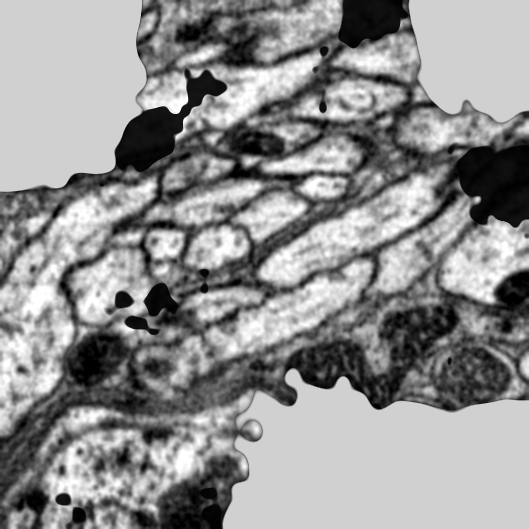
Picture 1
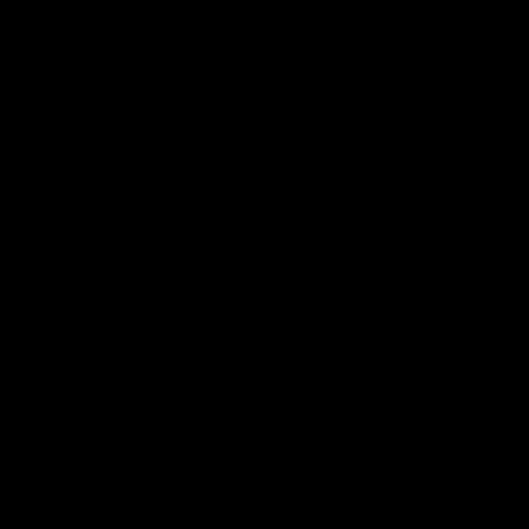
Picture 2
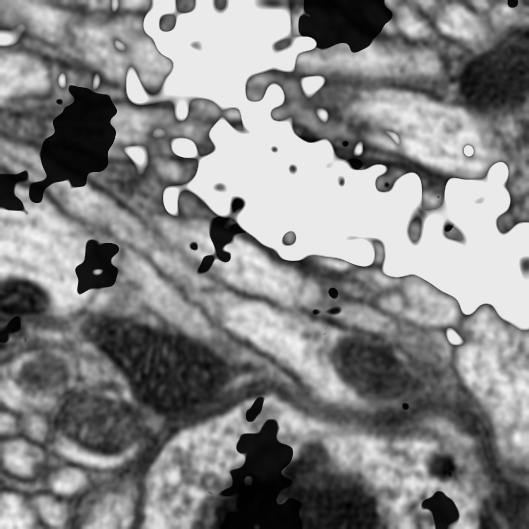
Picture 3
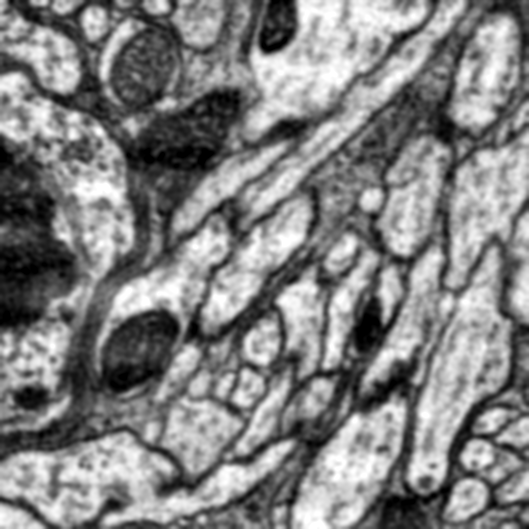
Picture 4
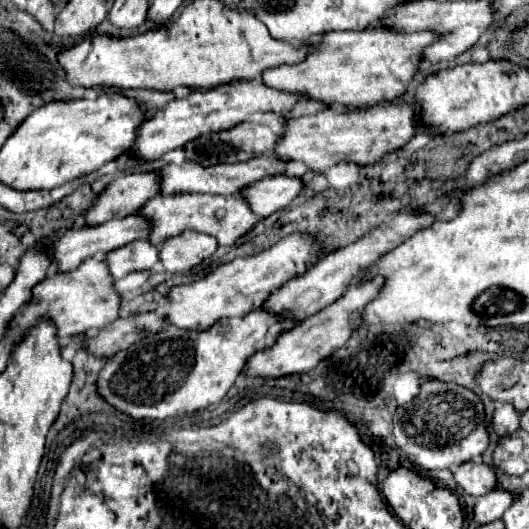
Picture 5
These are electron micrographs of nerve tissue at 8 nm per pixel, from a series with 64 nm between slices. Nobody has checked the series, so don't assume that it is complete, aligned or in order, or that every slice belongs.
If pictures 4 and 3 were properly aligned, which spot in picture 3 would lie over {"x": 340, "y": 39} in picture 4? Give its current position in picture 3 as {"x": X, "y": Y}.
{"x": 27, "y": 235}

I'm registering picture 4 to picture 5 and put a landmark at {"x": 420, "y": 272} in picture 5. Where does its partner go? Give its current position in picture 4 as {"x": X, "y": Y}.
{"x": 288, "y": 111}

